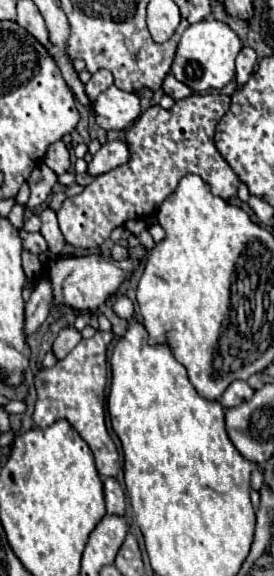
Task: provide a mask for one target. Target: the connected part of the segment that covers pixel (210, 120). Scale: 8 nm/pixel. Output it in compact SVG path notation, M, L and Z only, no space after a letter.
M223 93L193 95L177 101L169 111L153 105L127 129L125 141L131 147L129 163L95 177L83 193L67 197L57 211L59 227L67 243L83 249L99 247L111 235L111 231L123 225L127 219L145 219L155 215L159 205L175 191L179 179L187 173L197 173L209 183L215 195L229 199L237 193L239 175L231 169L225 157L215 147L215 129L221 117L229 111L231 99Z

